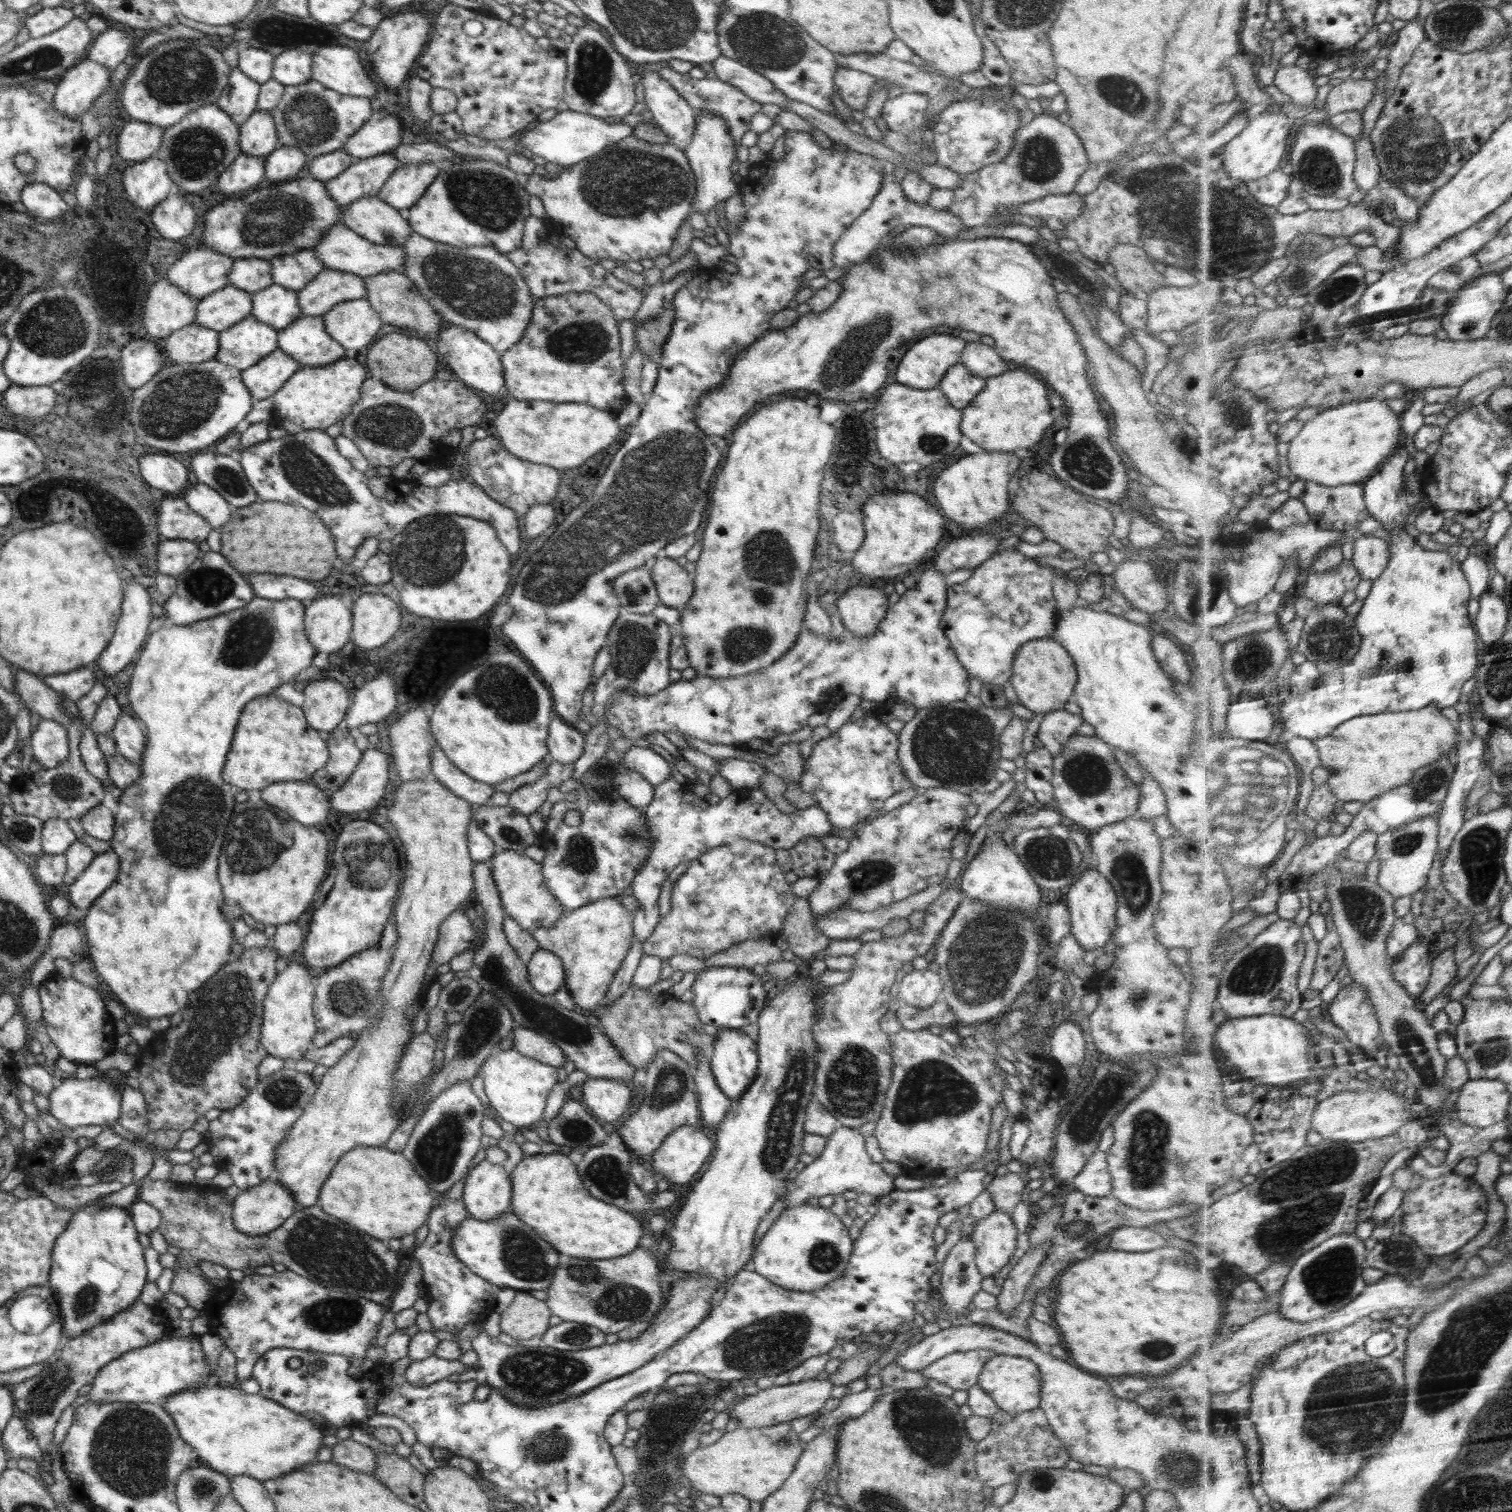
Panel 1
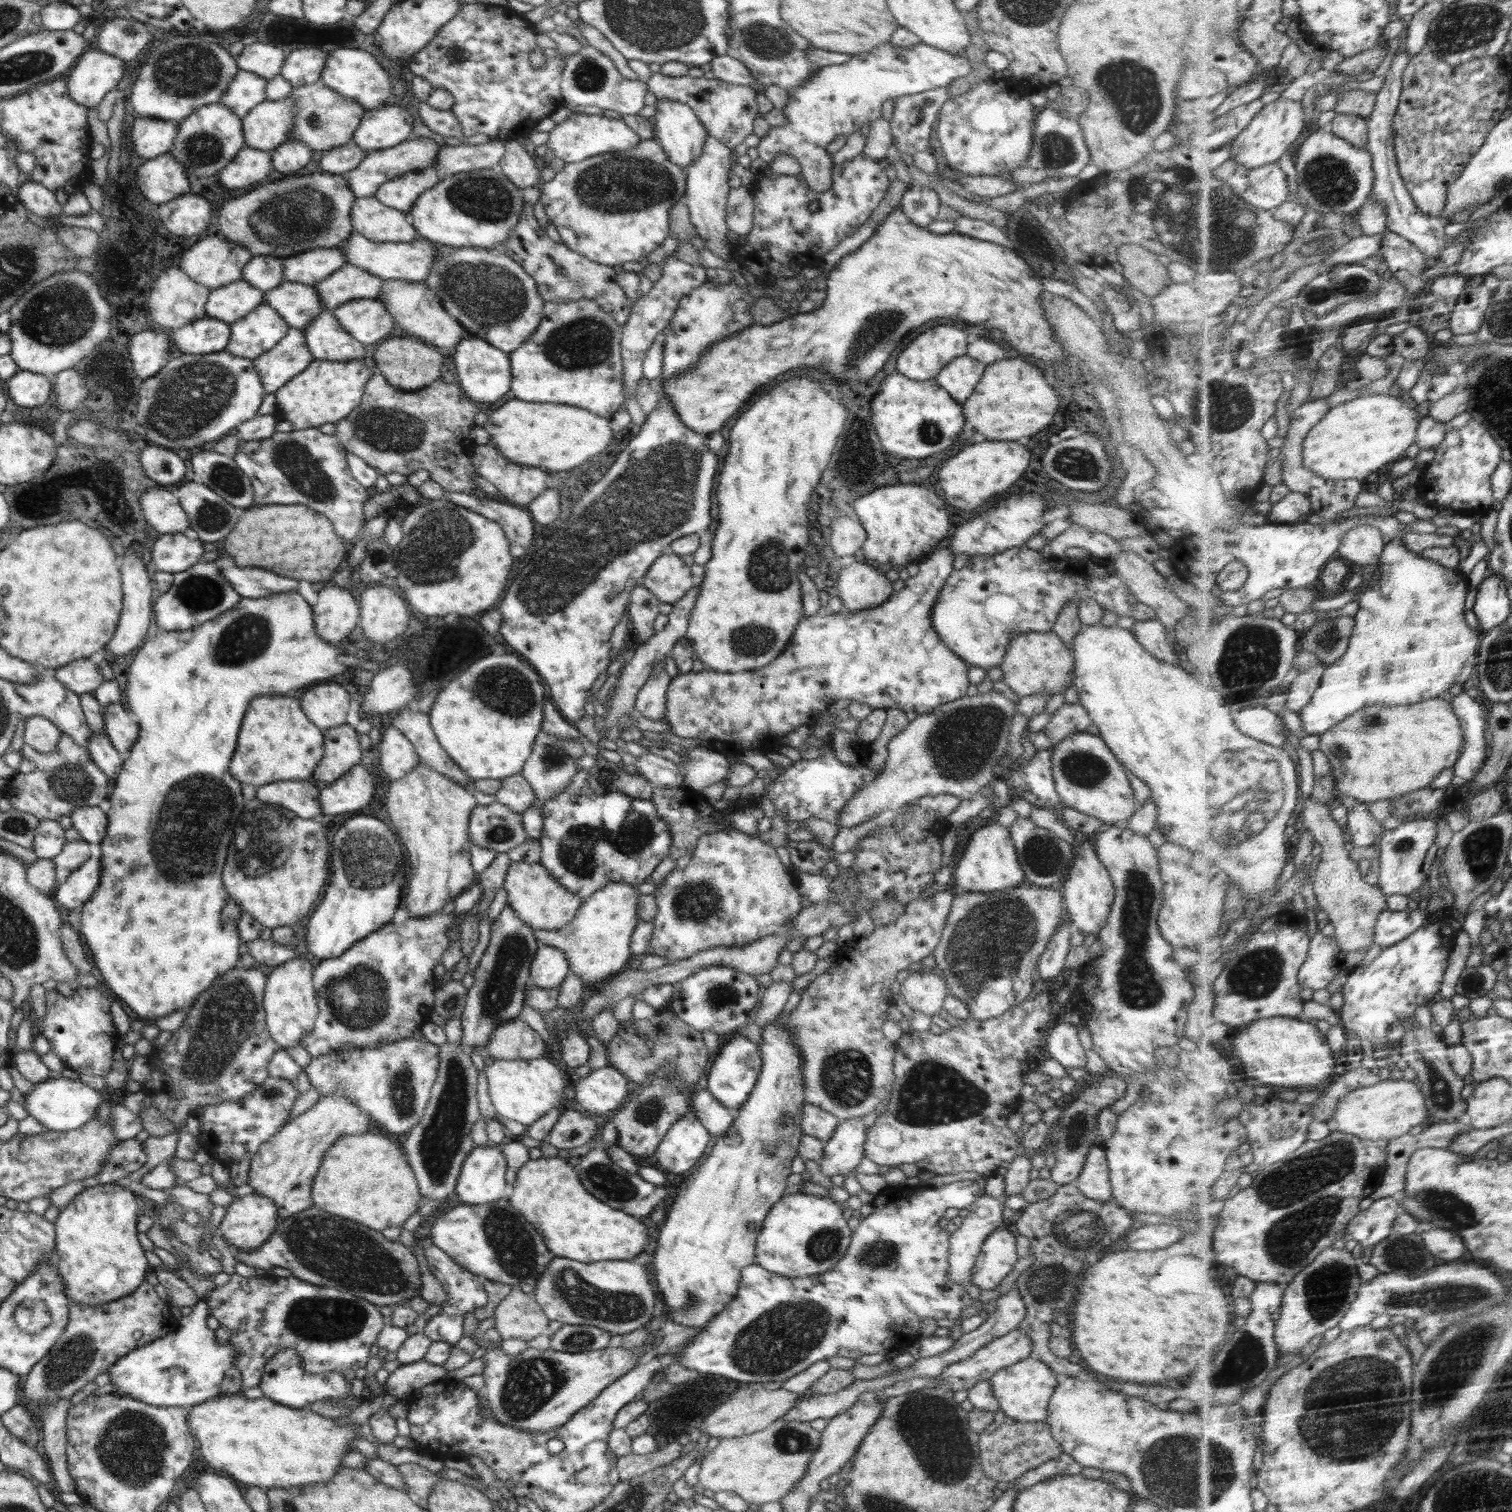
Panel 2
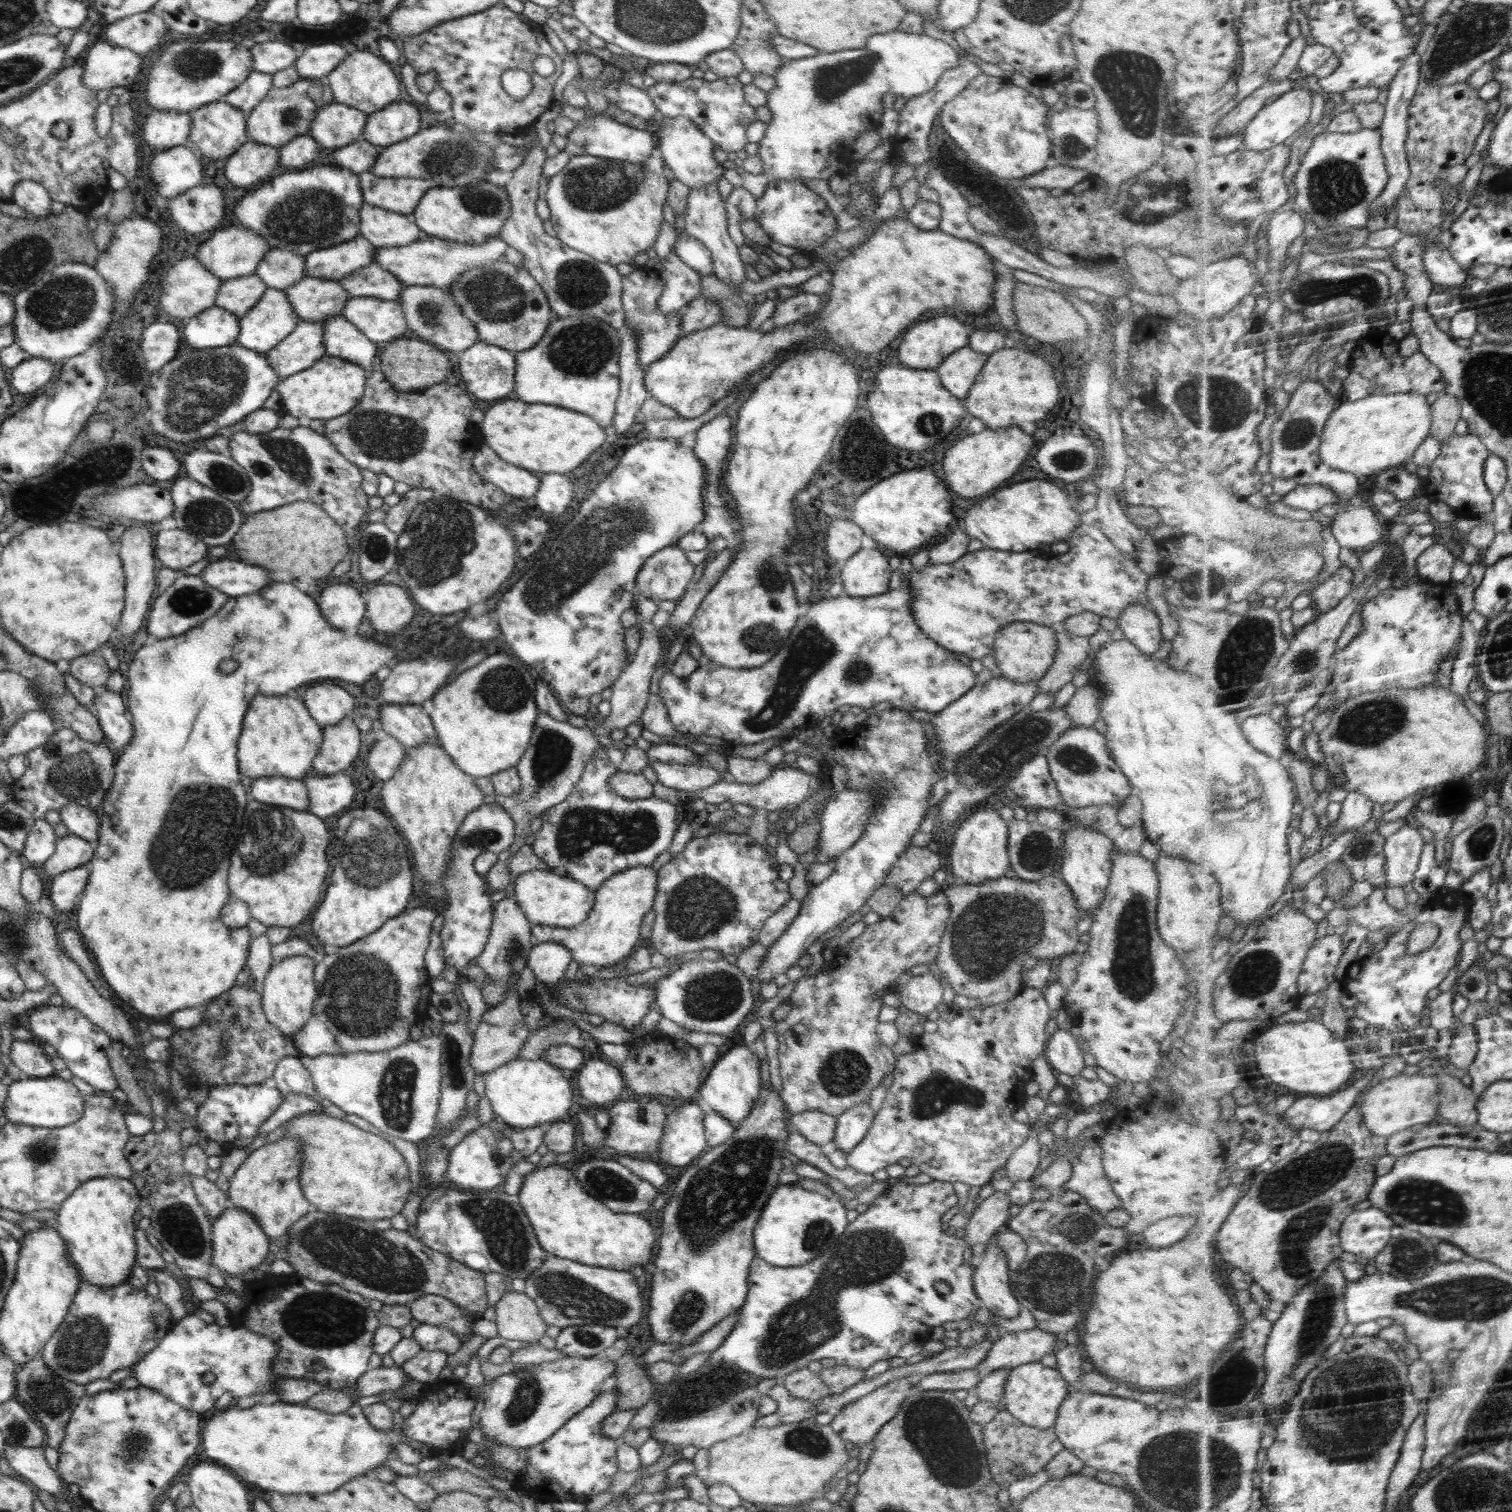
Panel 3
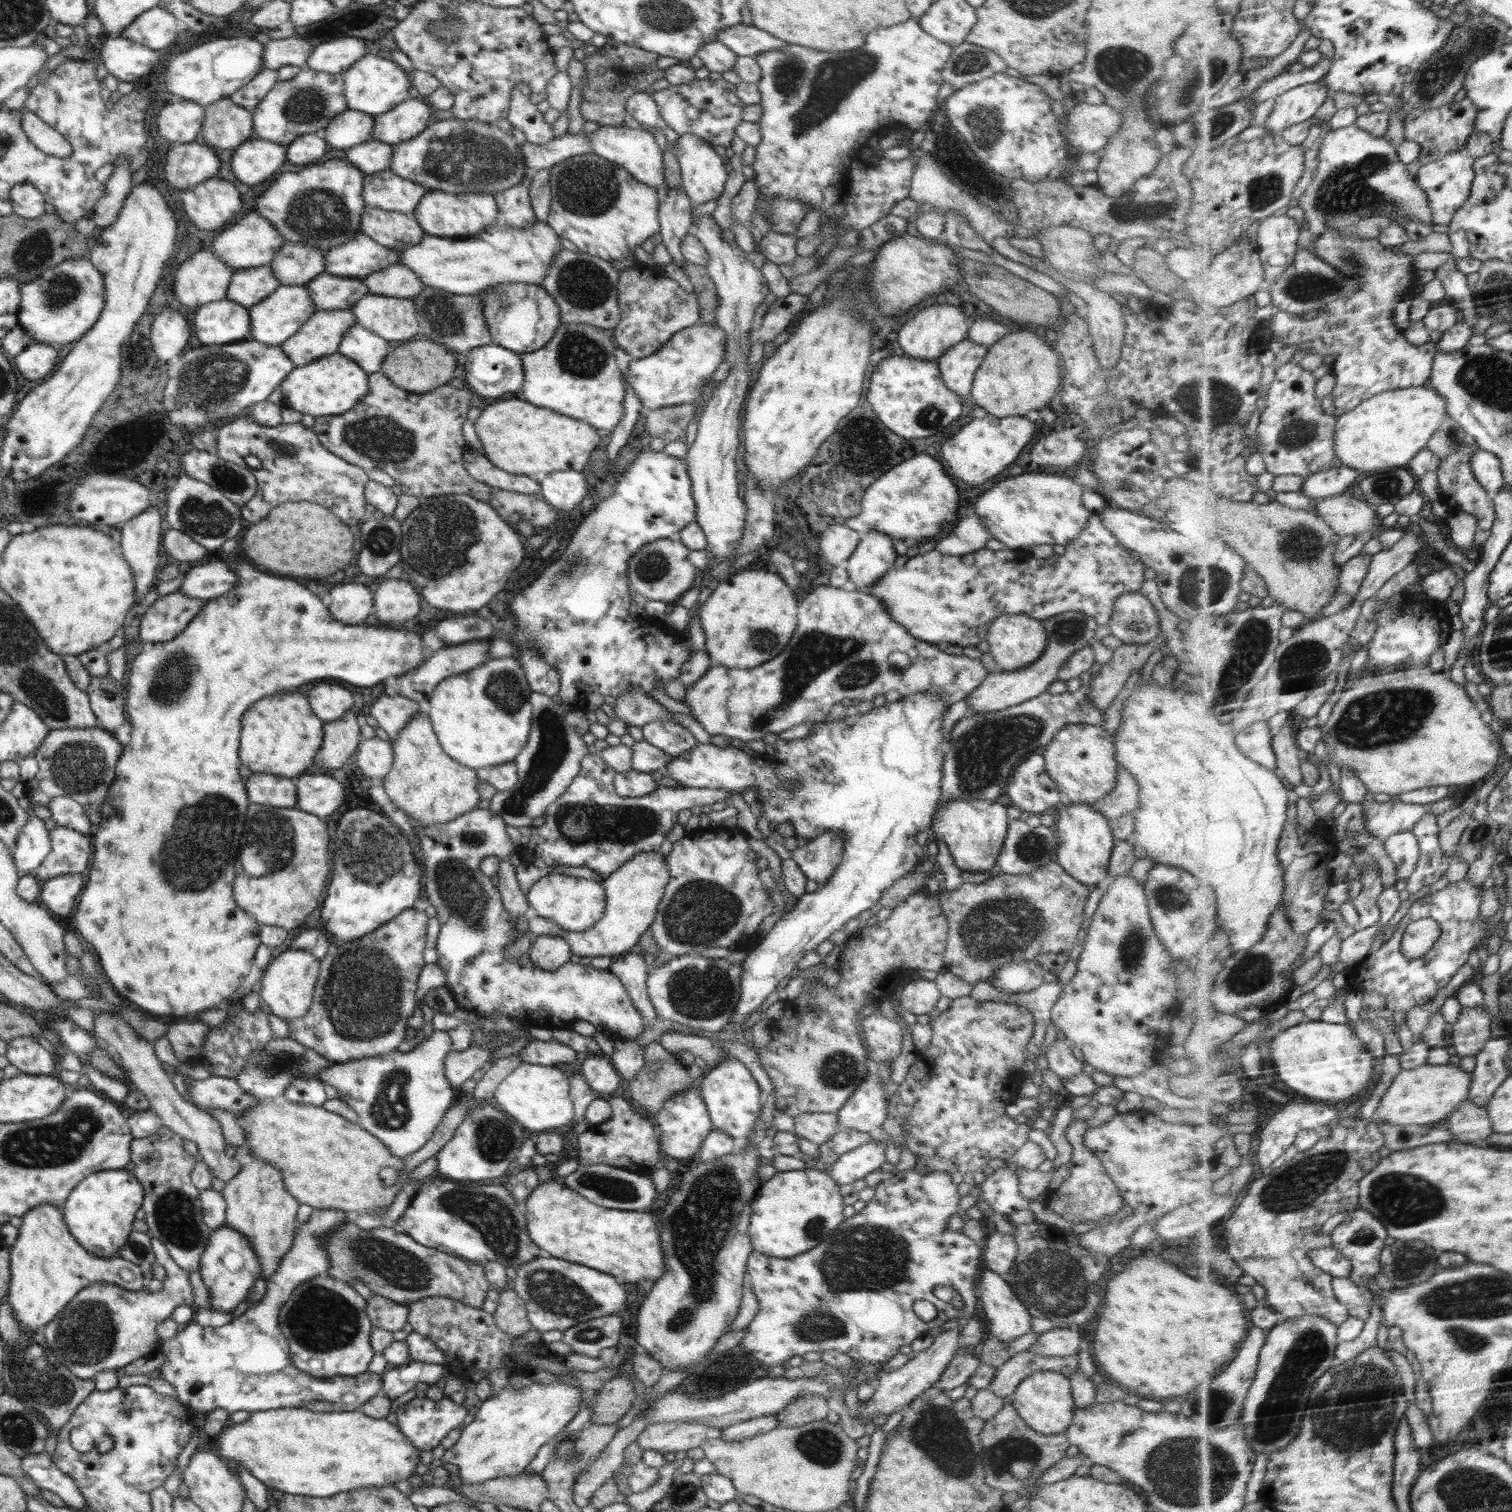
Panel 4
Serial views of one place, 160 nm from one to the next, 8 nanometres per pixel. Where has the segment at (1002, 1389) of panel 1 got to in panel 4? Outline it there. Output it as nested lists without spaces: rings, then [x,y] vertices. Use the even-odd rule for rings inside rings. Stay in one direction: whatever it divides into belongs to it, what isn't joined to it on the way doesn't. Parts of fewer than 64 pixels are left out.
[[[1046,1370],[1036,1371],[1030,1377],[1024,1378],[1011,1395],[1011,1405],[1017,1410],[1020,1418],[1040,1434],[1060,1434],[1072,1424],[1076,1406],[1070,1382],[1065,1375]]]

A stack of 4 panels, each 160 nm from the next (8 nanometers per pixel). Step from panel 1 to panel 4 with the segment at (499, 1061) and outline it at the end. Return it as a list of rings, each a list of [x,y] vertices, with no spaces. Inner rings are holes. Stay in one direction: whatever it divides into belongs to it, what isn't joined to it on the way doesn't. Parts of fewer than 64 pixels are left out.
[[[520,1063],[501,1080],[493,1096],[495,1105],[528,1130],[564,1130],[574,1125],[574,1105],[569,1095],[569,1078],[556,1066]]]

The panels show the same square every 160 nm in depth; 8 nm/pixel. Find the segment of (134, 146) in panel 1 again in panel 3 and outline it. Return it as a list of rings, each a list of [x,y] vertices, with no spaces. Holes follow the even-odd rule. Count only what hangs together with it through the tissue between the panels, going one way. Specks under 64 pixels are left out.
[[[150,110],[144,121],[142,140],[156,152],[176,145],[188,145],[191,126],[191,116],[188,113]]]

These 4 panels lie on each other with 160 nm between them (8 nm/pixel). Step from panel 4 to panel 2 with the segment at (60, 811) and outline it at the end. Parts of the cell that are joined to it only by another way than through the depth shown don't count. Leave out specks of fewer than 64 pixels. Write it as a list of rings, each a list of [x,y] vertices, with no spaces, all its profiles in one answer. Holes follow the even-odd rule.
[[[100,806],[72,810],[69,816],[72,818],[72,827],[78,831],[83,841],[101,843],[107,832],[108,818]]]

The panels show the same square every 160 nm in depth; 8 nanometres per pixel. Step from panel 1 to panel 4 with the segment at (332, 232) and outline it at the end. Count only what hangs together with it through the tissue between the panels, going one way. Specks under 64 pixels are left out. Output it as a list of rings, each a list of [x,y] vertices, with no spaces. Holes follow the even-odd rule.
[[[500,217],[496,223],[474,236],[455,238],[426,234],[423,242],[399,251],[399,262],[410,268],[414,274],[418,274],[418,278],[425,286],[462,296],[478,295],[480,291],[486,291],[500,283],[524,283],[542,287],[542,281],[546,279],[551,264],[558,256],[559,250],[563,248],[558,238],[557,232],[547,222],[540,219],[531,227],[519,229],[510,226]]]

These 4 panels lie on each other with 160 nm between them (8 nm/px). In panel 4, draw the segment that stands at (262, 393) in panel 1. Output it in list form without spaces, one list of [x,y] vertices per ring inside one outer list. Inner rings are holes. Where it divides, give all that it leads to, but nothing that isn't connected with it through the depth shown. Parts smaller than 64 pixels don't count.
[[[352,309],[316,311],[302,324],[298,333],[280,346],[280,350],[296,367],[310,364],[338,351],[344,334],[356,323]]]

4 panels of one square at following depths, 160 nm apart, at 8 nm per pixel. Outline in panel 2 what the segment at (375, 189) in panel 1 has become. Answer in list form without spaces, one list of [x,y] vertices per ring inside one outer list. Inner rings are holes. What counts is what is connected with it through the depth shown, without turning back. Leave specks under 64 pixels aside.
[[[420,137],[415,139],[408,138],[404,142],[390,148],[370,151],[367,153],[366,158],[346,176],[350,190],[353,190],[355,197],[369,197],[378,190],[380,185],[401,174],[410,172],[411,170],[435,168],[435,162],[437,162],[441,146],[443,144],[436,143],[430,137]]]

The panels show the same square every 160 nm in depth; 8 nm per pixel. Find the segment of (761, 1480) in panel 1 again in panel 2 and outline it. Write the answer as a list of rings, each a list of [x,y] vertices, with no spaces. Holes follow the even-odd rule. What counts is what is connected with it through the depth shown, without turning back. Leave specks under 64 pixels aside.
[[[783,1418],[771,1422],[764,1430],[748,1433],[734,1438],[722,1438],[712,1450],[706,1450],[705,1459],[702,1459],[699,1484],[708,1490],[736,1493],[746,1502],[757,1505],[766,1502],[778,1502],[797,1486],[805,1475],[813,1453],[821,1443],[821,1432],[810,1427],[809,1422],[785,1421]]]

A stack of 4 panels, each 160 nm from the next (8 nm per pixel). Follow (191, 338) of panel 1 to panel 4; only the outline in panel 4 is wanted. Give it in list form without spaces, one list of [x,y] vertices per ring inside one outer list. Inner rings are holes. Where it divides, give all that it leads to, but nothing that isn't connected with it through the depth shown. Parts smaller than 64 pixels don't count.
[[[227,299],[200,306],[193,326],[202,344],[224,345],[250,339],[248,309]]]

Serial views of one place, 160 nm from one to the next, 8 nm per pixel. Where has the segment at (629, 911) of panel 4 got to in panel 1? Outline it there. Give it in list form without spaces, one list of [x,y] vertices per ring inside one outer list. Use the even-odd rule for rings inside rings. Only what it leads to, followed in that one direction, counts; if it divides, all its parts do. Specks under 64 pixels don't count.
[[[600,898],[592,904],[586,904],[576,910],[564,911],[561,919],[554,926],[539,928],[532,932],[540,948],[550,951],[560,958],[565,974],[565,986],[574,997],[574,1002],[584,1010],[592,1010],[603,1004],[606,991],[618,968],[630,950],[634,936],[633,915],[614,898]]]

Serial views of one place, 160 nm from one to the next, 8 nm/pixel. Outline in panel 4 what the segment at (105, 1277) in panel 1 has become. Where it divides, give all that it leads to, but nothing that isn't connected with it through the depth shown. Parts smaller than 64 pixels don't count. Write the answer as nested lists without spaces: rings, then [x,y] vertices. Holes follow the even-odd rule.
[[[126,1169],[120,1170],[101,1170],[83,1178],[68,1195],[66,1202],[63,1203],[62,1214],[68,1227],[68,1232],[74,1235],[74,1240],[92,1253],[96,1258],[110,1260],[118,1257],[118,1250],[128,1244],[128,1235],[134,1230],[132,1222],[136,1216],[136,1211],[140,1210],[145,1190],[142,1183],[138,1182],[135,1174]]]

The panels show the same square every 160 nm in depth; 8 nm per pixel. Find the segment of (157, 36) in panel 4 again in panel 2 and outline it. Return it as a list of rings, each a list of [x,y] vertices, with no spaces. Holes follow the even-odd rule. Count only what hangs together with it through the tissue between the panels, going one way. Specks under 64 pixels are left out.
[[[128,16],[108,20],[99,28],[92,47],[121,58],[125,63],[134,60],[148,44],[150,32],[143,22]]]

